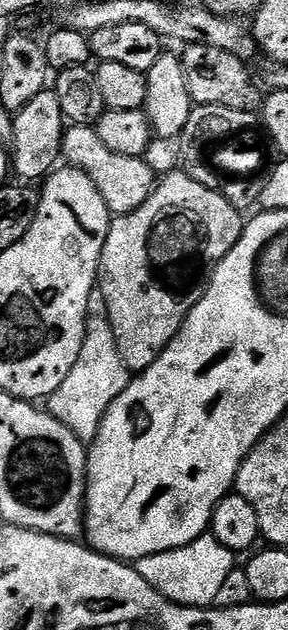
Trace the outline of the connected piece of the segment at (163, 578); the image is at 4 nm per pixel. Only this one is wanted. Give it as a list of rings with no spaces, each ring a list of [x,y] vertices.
[[[208,531],[182,548],[142,557],[134,566],[137,573],[169,601],[205,609],[213,606],[219,590],[235,569],[236,555],[219,543],[213,532]]]

